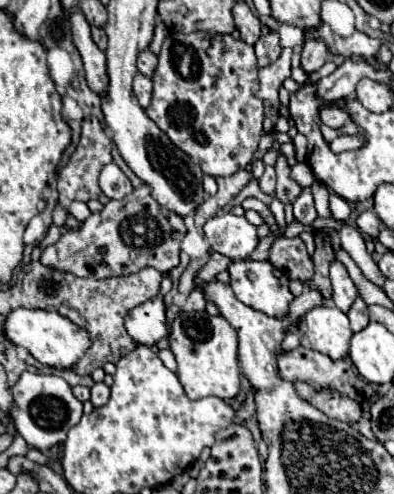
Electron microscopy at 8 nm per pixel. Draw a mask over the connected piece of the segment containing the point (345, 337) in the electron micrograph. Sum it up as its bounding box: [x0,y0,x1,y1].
[303,305,353,361]

